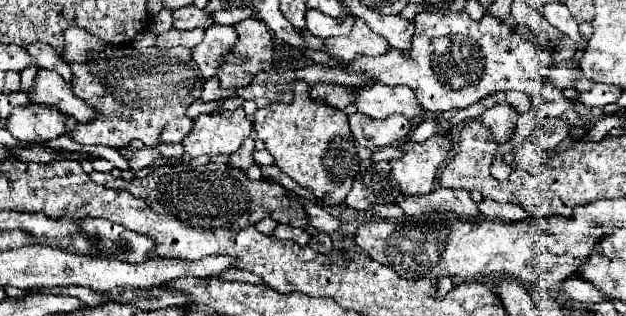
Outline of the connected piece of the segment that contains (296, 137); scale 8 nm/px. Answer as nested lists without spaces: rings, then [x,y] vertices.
[[[295,79],[293,101],[257,109],[253,129],[267,145],[267,151],[273,155],[275,165],[279,165],[283,173],[287,173],[301,187],[311,189],[323,205],[337,205],[345,201],[345,195],[351,189],[351,179],[355,177],[359,163],[371,157],[371,149],[355,143],[349,131],[347,115],[341,109],[329,107],[327,103],[311,99],[309,95],[311,85]]]

